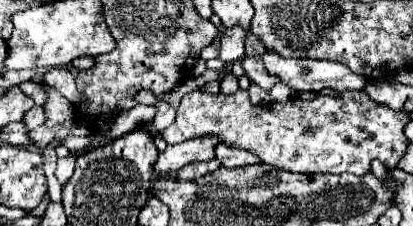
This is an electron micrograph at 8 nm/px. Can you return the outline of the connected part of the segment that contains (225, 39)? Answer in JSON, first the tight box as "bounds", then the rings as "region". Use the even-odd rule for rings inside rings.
{"bounds":[219,26,249,62],"region":[[[233,26],[231,30],[225,30],[221,36],[221,48],[219,48],[219,58],[225,62],[233,62],[245,56],[245,38],[249,30],[243,30],[241,26]]]}

